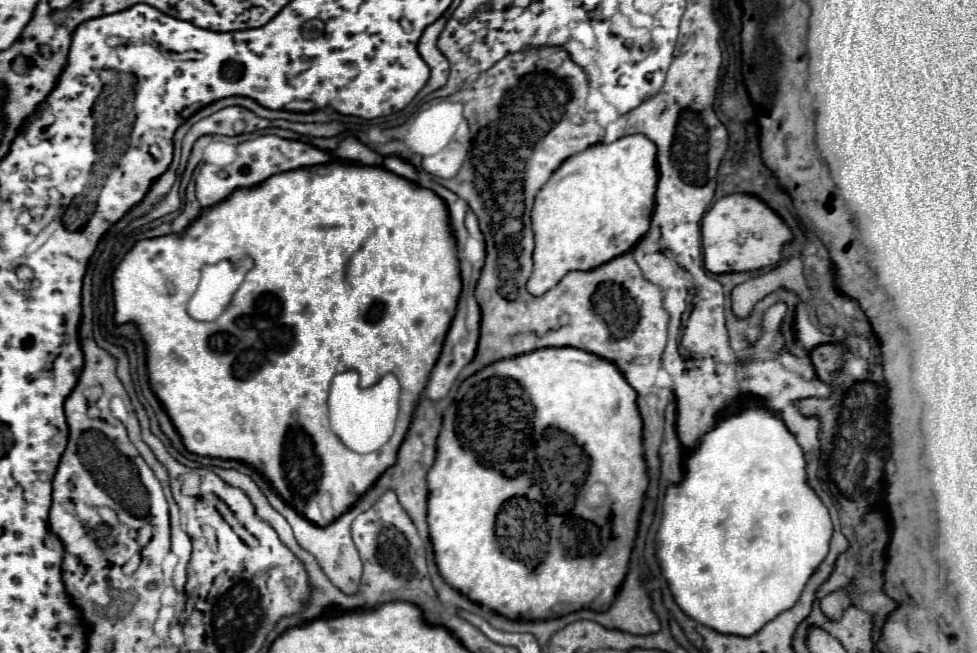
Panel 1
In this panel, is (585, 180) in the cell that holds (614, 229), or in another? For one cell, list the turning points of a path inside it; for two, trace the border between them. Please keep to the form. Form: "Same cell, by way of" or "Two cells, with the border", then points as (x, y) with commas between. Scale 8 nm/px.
Same cell, by way of (596, 203)

